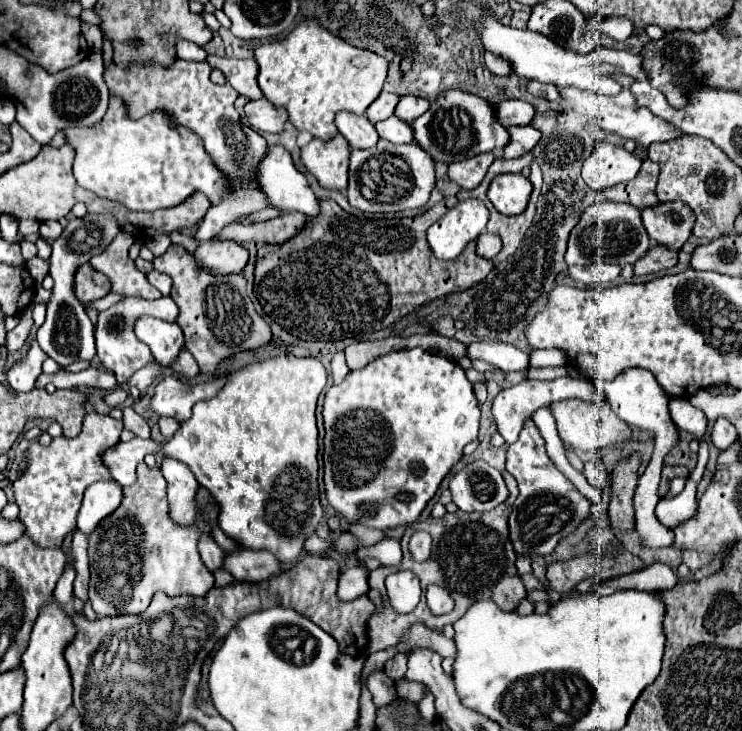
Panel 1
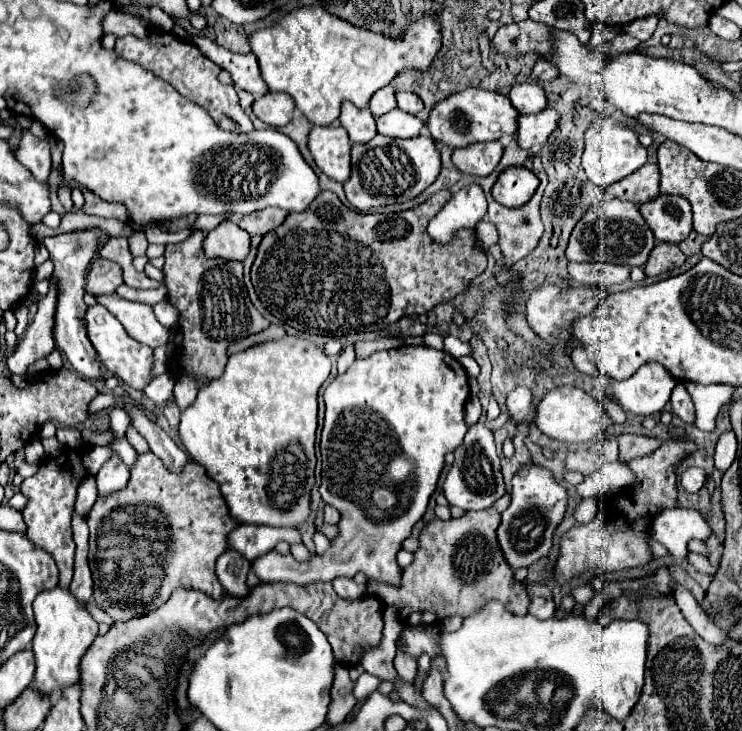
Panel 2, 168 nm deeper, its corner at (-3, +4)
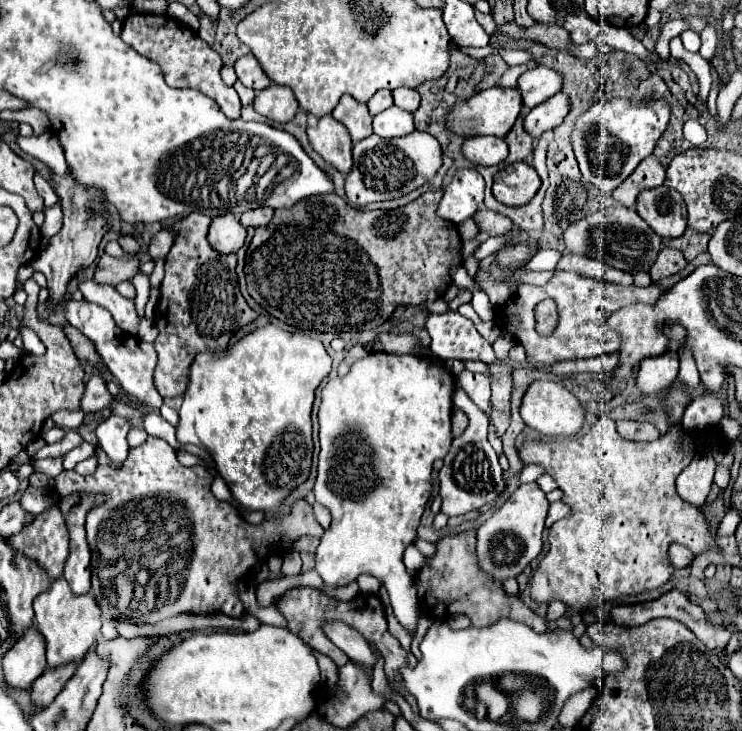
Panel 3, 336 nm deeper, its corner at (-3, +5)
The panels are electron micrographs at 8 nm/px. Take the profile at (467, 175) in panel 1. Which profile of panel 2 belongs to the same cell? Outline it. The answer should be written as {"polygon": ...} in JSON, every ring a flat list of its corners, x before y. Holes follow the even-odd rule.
{"polygon":[[479,142,469,144,467,148,459,148,453,152,453,164,473,176,487,176,495,170,503,156,501,142]]}

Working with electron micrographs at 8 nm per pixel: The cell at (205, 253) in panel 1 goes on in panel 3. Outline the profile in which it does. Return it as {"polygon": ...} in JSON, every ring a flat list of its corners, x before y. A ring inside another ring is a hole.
{"polygon":[[221,215,219,219,213,219,207,239,219,253,237,253,247,239,247,229,235,215]]}

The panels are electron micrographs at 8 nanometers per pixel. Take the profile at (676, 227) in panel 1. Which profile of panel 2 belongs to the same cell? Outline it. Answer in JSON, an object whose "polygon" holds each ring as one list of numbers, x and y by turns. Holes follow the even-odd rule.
{"polygon":[[657,196,641,206,647,226,659,242,683,242,693,230,691,204,683,196]]}

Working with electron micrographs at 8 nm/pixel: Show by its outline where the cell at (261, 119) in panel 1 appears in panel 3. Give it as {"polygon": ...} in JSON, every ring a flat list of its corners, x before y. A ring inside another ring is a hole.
{"polygon":[[269,85,267,89,259,91,253,101,253,107,259,115,275,123,287,123,295,117,299,103,293,97,293,91,283,85]]}

